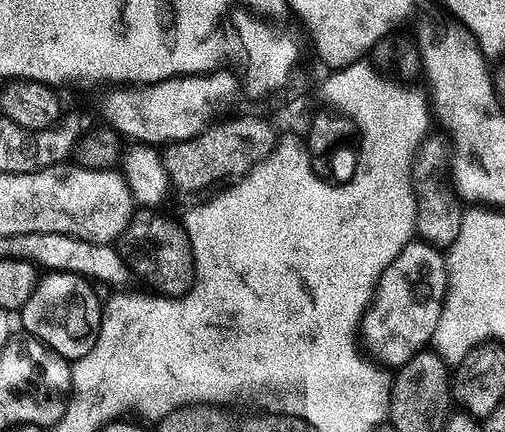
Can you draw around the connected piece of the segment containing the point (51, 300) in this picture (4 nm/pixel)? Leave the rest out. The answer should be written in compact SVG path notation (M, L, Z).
M51 271L34 284L34 292L20 308L20 327L68 361L78 360L91 352L100 333L103 300L94 292L95 284L72 271Z

